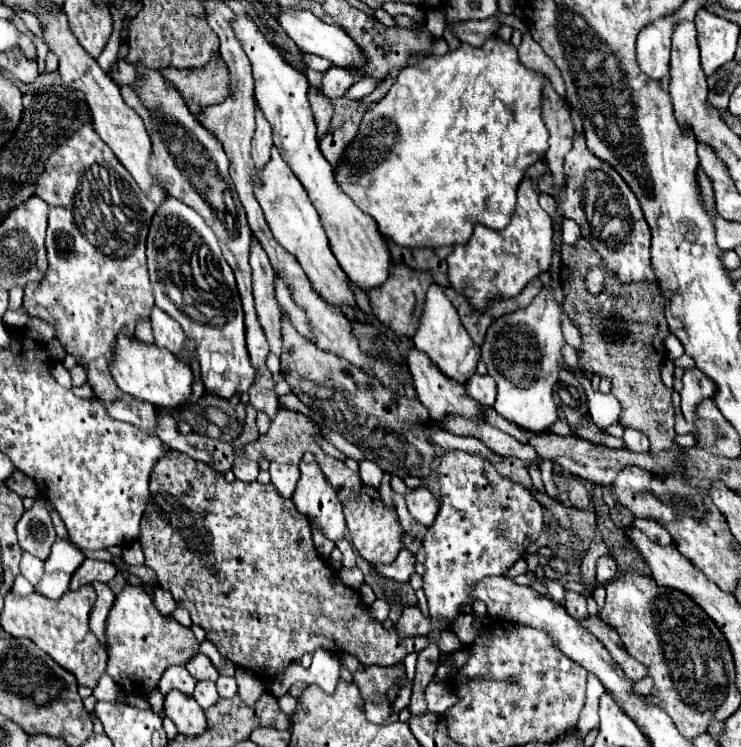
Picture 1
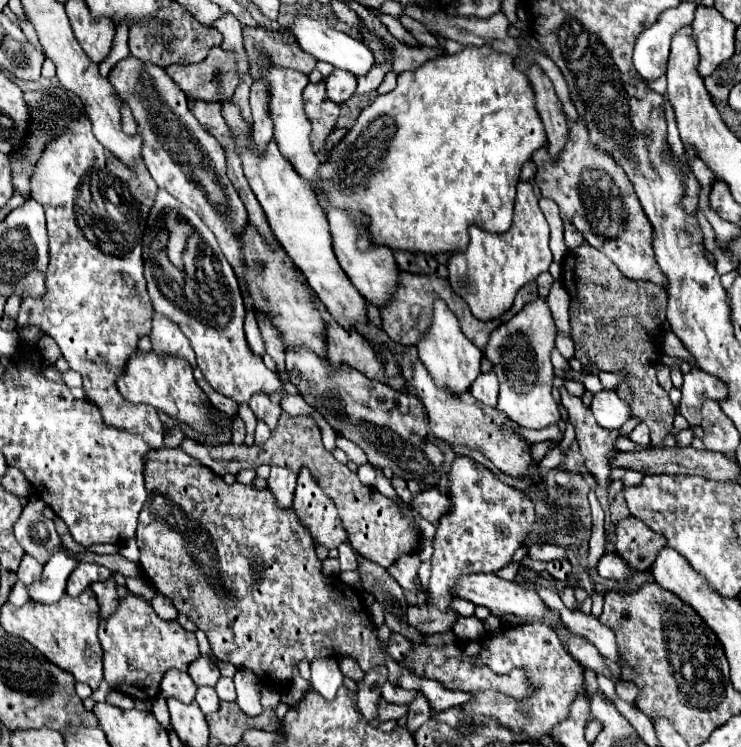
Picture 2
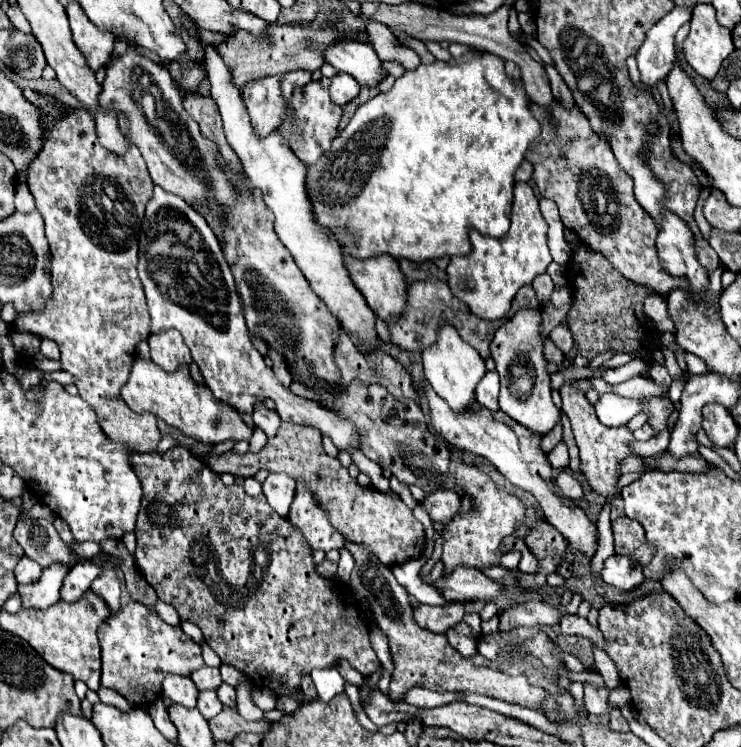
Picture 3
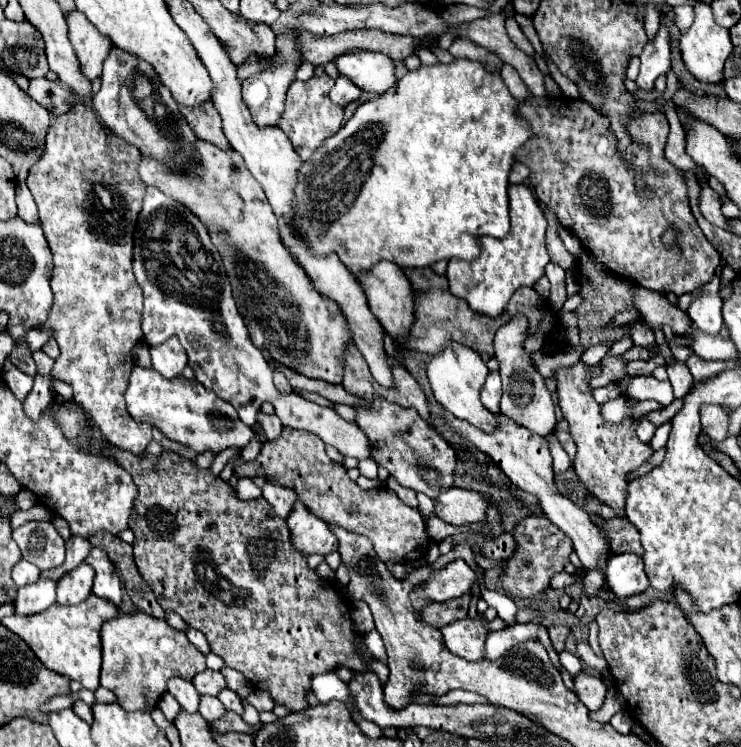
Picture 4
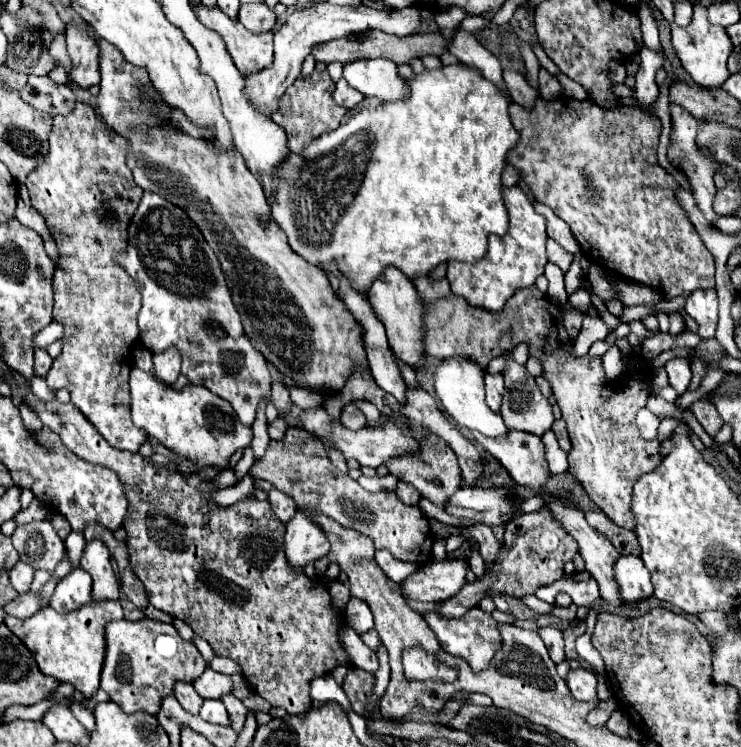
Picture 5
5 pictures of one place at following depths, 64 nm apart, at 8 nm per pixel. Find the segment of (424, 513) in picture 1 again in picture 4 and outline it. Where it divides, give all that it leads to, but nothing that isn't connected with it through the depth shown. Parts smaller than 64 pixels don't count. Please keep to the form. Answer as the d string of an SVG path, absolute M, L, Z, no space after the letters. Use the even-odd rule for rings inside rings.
M450 488L434 500L434 514L448 524L484 522L490 508L488 496L466 488Z

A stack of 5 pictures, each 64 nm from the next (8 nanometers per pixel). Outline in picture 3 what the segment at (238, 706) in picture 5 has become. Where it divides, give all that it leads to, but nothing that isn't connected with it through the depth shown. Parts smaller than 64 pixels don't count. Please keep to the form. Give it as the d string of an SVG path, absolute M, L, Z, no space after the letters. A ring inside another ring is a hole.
M222 684L218 688L218 698L224 706L230 706L230 708L236 708L236 690L230 686L230 684Z

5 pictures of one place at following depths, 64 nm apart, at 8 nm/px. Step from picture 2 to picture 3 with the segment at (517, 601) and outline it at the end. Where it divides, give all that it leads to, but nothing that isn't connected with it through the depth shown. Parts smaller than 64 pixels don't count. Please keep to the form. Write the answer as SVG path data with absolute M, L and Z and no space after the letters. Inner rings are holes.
M464 564L456 566L448 576L444 576L438 584L434 584L434 588L442 594L442 598L458 602L470 602L470 598L486 600L498 594L506 596L500 584L486 578L480 570Z

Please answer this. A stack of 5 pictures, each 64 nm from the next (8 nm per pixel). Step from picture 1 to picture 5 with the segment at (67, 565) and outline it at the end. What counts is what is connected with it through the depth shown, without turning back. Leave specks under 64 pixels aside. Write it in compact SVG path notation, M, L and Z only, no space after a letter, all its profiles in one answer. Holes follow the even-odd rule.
M26 592L22 596L18 596L16 600L12 600L10 604L6 604L2 608L8 616L14 616L14 618L26 618L26 616L32 616L40 610L40 594L32 594L32 592Z

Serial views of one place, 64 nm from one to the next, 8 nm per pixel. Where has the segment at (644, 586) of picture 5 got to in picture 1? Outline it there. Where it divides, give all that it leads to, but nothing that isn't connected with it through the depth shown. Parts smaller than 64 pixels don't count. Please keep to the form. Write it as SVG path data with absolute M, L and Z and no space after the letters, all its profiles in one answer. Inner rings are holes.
M606 554L606 556L602 556L600 560L598 560L598 570L596 570L596 580L598 582L610 582L612 578L614 578L614 574L616 574L616 570L618 570L618 566L616 566L616 560L610 556L610 554Z

